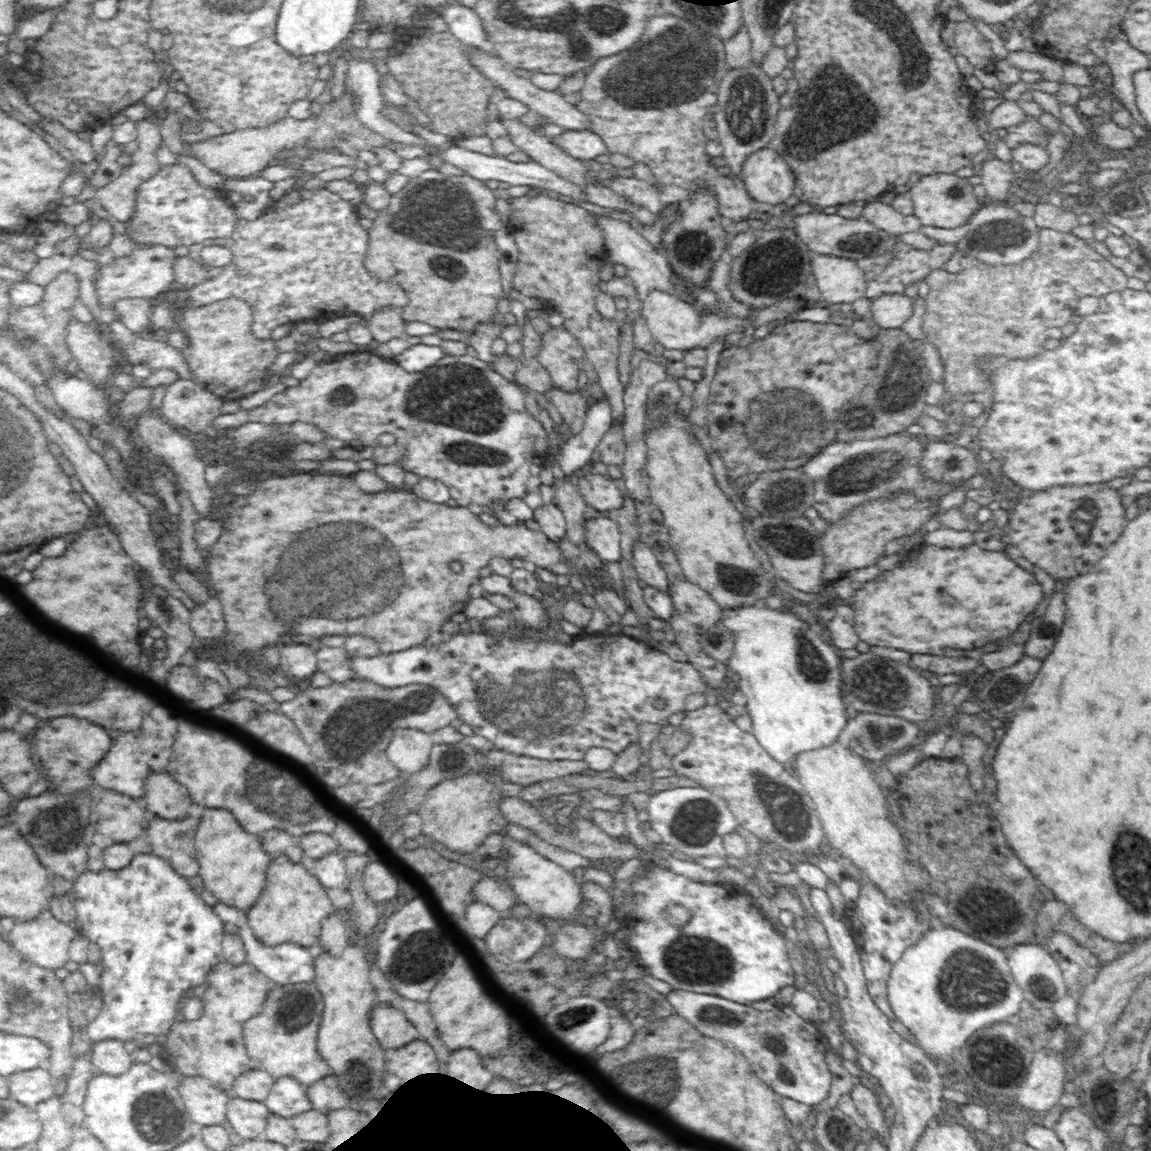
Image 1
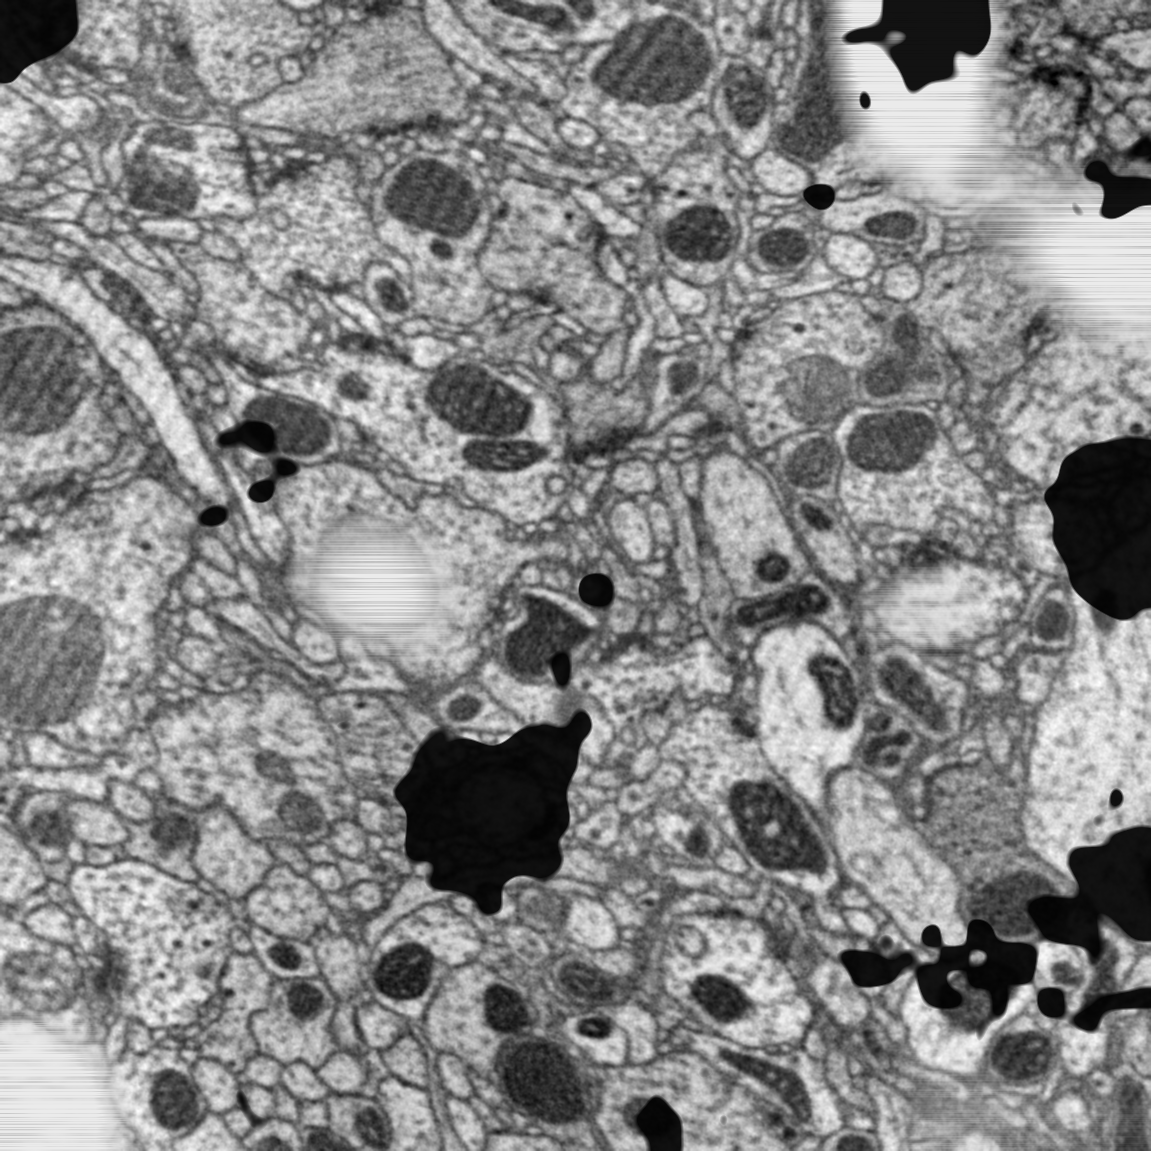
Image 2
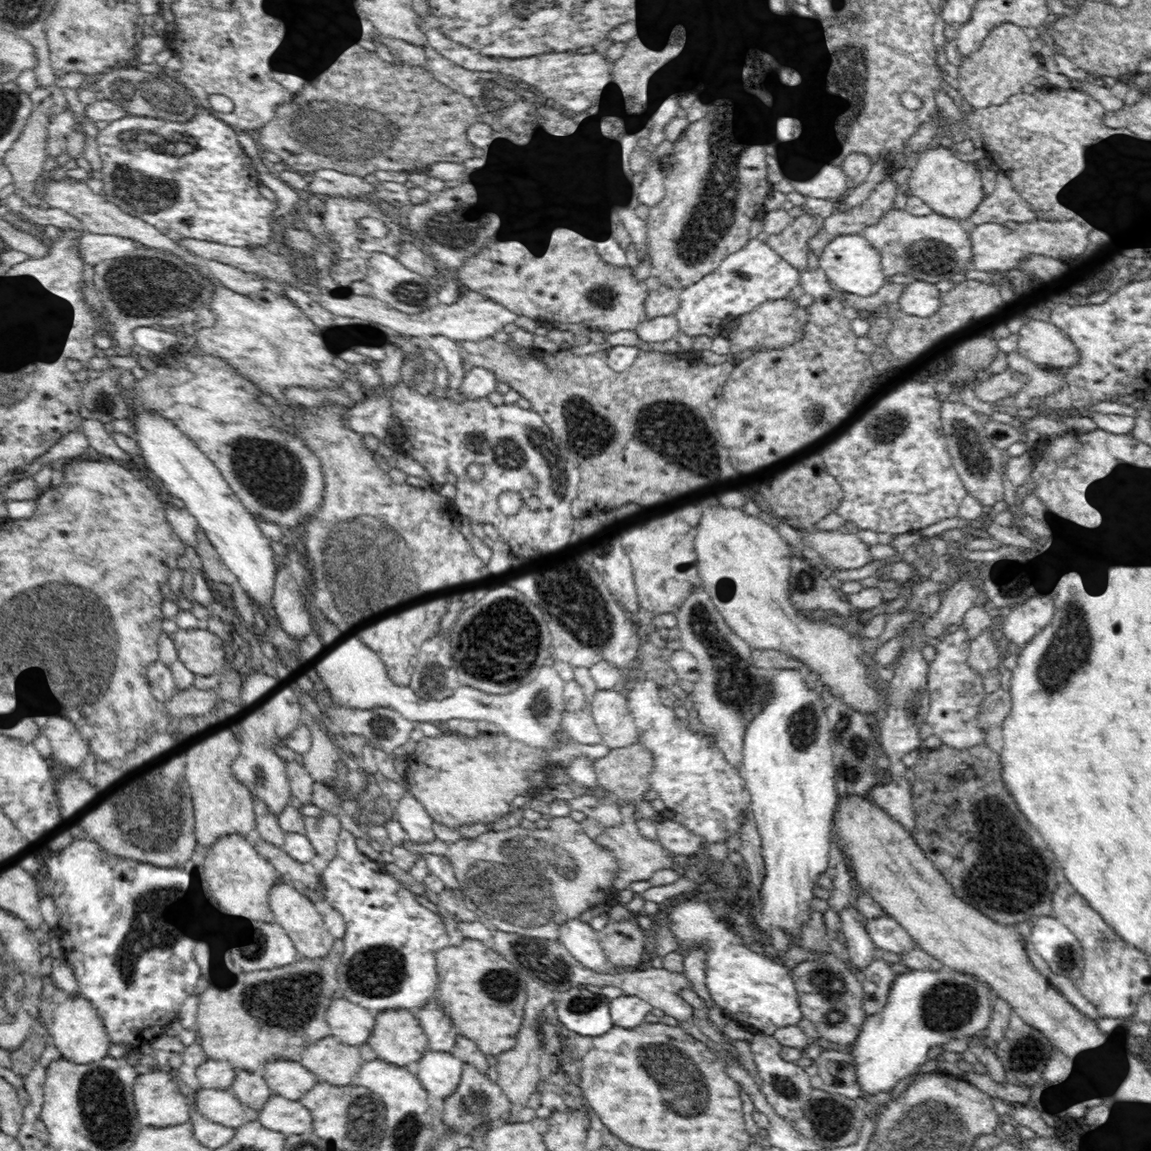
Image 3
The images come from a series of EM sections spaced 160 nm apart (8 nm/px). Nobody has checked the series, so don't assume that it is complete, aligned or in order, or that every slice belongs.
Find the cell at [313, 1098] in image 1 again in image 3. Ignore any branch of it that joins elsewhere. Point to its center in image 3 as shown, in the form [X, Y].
[338, 1064]

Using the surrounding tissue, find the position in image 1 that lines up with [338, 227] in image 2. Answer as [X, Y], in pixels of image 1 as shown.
[339, 249]

